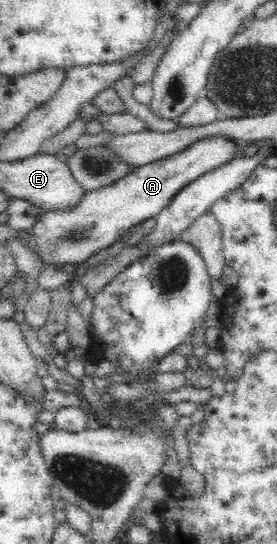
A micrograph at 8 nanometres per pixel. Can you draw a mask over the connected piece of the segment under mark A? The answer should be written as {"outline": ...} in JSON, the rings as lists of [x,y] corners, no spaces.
{"outline":[[[220,136],[205,138],[169,158],[135,167],[129,176],[117,180],[111,186],[85,192],[73,210],[41,212],[39,222],[29,230],[33,252],[37,251],[39,264],[53,263],[60,267],[77,264],[98,250],[111,246],[131,226],[156,217],[187,184],[239,154],[240,146],[234,140],[225,140]]]}

